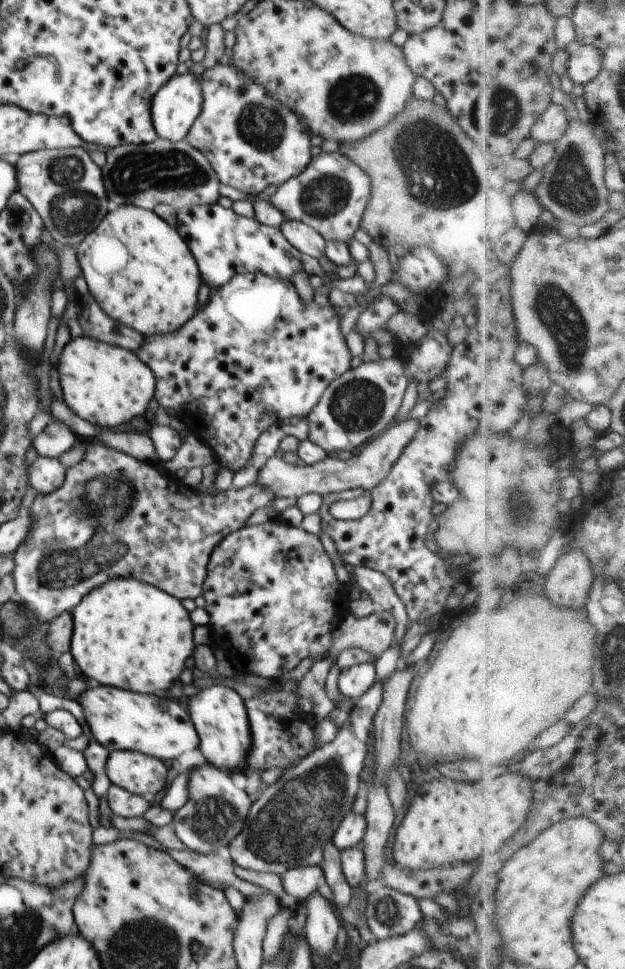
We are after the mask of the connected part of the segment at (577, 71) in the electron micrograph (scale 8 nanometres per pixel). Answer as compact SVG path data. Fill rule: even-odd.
M578 45L572 54L568 75L575 84L586 86L602 74L604 56L597 47Z

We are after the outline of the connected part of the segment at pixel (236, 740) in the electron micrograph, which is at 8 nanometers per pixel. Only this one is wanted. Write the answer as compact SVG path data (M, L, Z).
M210 686L188 700L187 712L198 734L199 749L206 761L230 774L244 772L245 757L251 748L251 733L242 698L232 688Z

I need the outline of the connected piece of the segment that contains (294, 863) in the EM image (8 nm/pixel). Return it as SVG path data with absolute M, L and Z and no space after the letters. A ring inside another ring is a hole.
M376 680L375 684L353 704L347 723L339 728L332 742L317 747L302 761L288 767L276 784L268 786L260 798L251 805L244 828L235 840L226 848L235 865L261 873L276 873L282 877L289 869L318 866L323 859L323 849L332 841L340 822L353 812L353 805L360 786L360 773L365 767L368 755L370 732L373 719L382 704L383 684L385 680Z

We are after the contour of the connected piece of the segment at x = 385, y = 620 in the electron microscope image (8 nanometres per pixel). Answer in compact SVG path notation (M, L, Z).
M377 610L366 617L350 614L343 619L331 633L331 648L326 656L335 654L338 657L338 653L356 648L376 659L391 646L395 637L395 619L391 612Z

